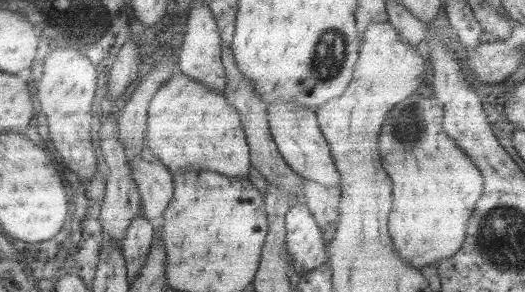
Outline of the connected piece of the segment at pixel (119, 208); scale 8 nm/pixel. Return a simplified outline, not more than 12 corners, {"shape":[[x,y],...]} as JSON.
{"shape":[[98,122],[107,165],[100,203],[102,235],[121,249],[140,197],[116,122]]}

